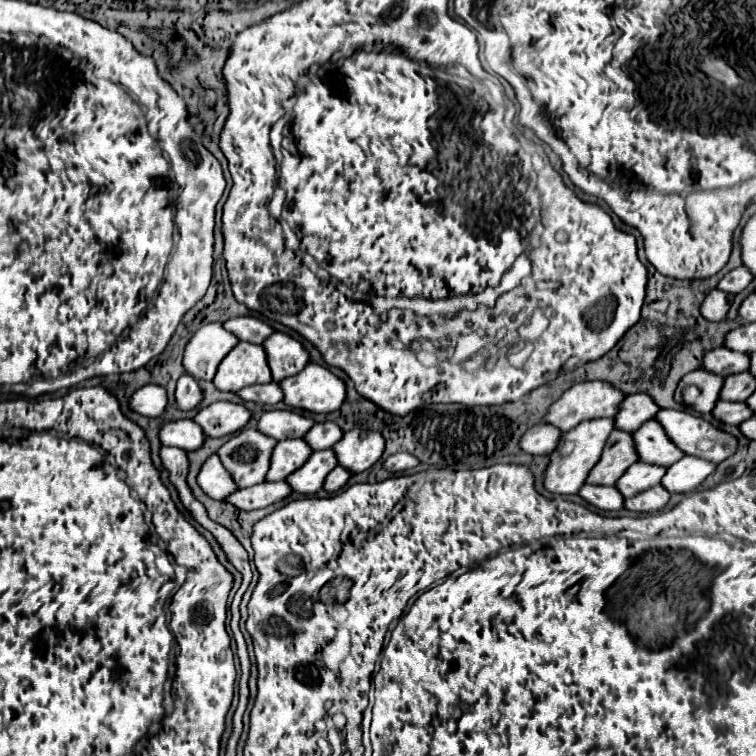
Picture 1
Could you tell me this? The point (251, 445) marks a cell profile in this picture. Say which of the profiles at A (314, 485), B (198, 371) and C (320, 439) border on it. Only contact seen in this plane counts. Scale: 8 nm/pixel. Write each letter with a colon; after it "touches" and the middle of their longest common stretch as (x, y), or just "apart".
A: apart
B: apart
C: apart

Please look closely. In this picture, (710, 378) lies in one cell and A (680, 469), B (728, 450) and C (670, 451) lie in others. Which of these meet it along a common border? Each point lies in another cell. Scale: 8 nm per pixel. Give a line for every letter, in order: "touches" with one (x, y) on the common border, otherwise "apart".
A: apart
B: touches (692, 411)
C: apart

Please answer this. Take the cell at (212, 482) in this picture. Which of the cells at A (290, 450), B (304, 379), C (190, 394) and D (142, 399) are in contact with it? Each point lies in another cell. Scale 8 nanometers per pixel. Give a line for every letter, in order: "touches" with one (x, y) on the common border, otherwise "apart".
A: apart
B: apart
C: apart
D: apart

